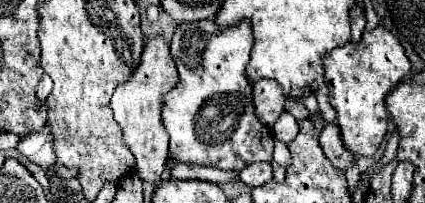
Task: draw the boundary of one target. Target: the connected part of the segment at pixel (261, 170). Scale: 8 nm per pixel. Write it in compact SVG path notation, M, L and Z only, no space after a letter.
M252 163L250 167L246 167L238 179L248 185L248 187L258 187L258 185L264 185L272 179L272 167L270 163Z

